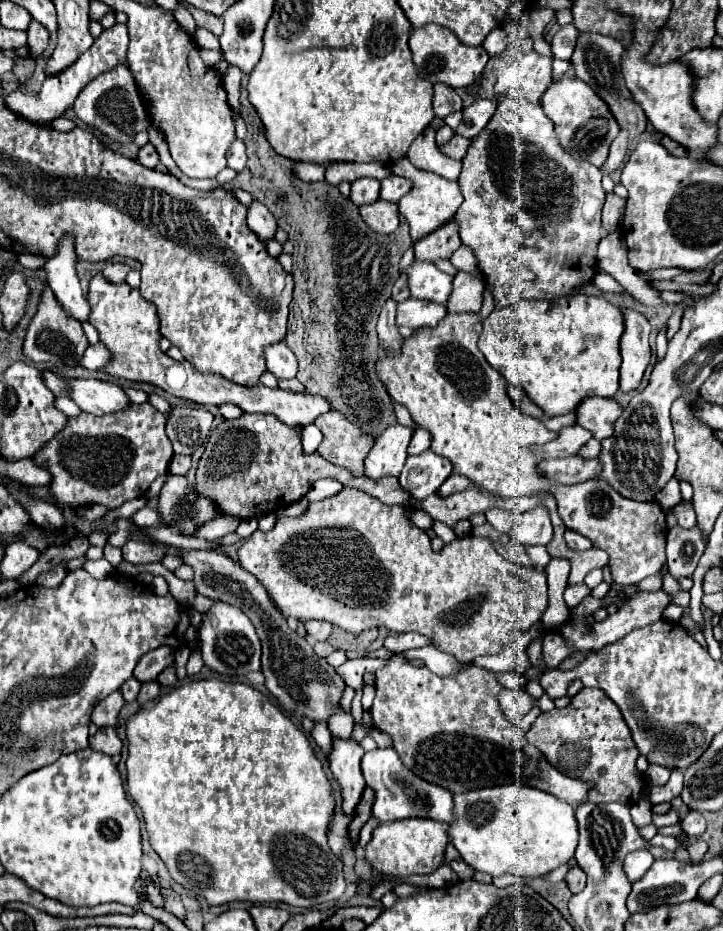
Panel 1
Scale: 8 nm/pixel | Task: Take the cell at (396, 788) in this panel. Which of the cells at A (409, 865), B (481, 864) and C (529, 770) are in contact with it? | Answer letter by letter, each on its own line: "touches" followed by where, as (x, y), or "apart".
A: touches (415, 818)
B: touches (452, 809)
C: touches (419, 775)

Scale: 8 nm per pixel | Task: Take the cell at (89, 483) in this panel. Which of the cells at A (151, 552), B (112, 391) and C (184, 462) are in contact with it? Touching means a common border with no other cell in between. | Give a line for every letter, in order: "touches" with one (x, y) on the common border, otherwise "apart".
A: apart
B: touches (106, 414)
C: touches (169, 462)

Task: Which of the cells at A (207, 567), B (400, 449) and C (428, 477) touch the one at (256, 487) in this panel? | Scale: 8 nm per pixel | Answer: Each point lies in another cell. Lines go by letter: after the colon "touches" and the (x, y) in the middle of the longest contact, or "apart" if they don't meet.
A: apart
B: touches (381, 477)
C: touches (403, 487)

